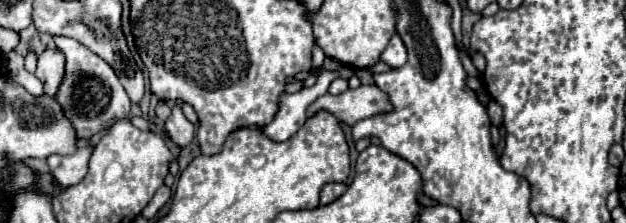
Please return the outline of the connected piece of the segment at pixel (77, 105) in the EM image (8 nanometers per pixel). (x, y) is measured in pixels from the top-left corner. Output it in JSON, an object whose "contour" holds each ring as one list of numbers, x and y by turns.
{"contour":[[58,36,54,38,54,42,66,56,64,78,58,86,54,100,62,106,64,116,72,122,76,138,92,138,94,134,108,130,112,126,112,120,118,120,120,116,130,114,132,102,124,86,120,84,114,70,100,56,96,56,94,52,90,52,88,48,84,48,80,42,72,38]]}

